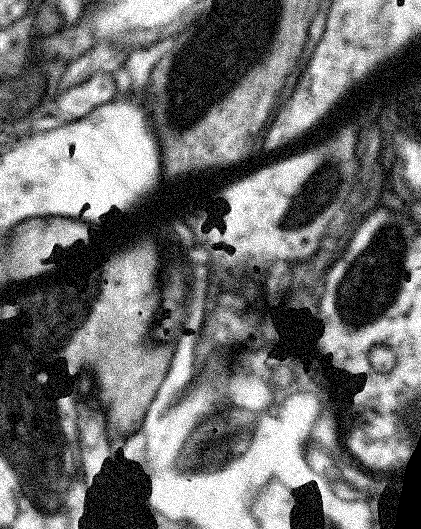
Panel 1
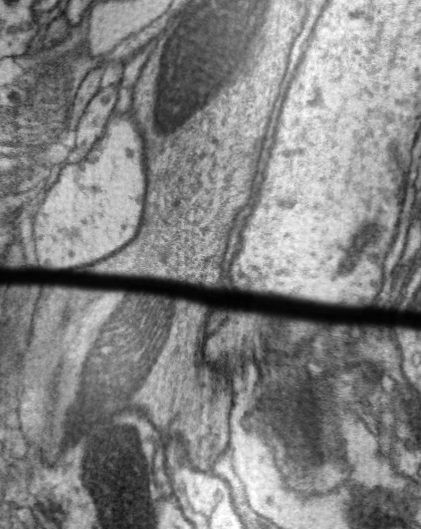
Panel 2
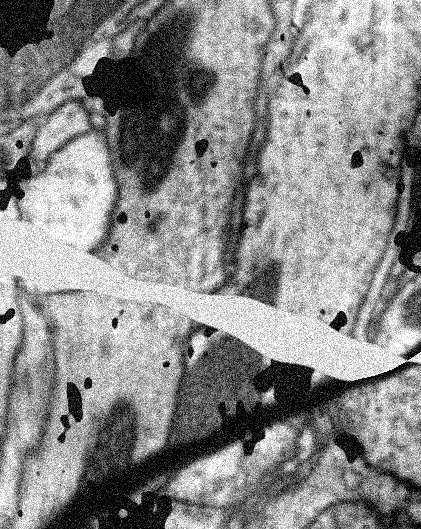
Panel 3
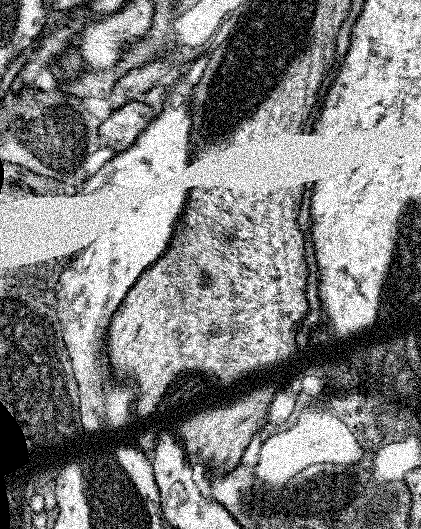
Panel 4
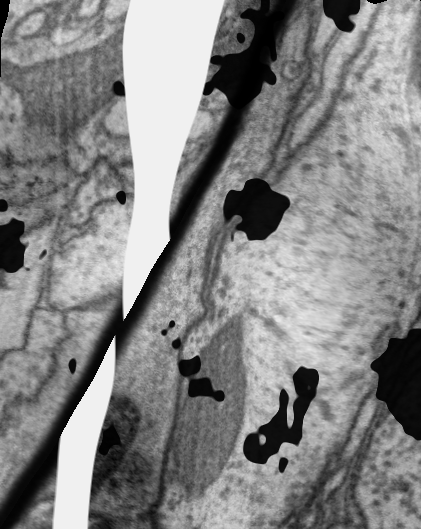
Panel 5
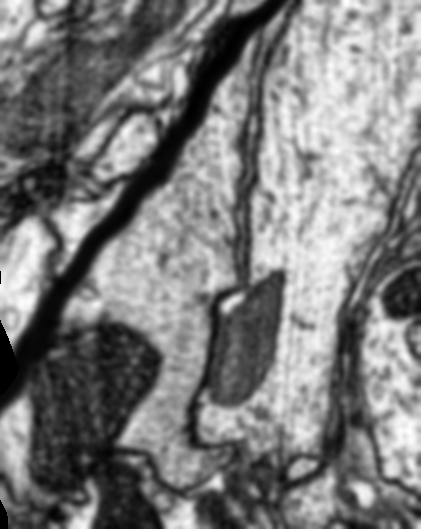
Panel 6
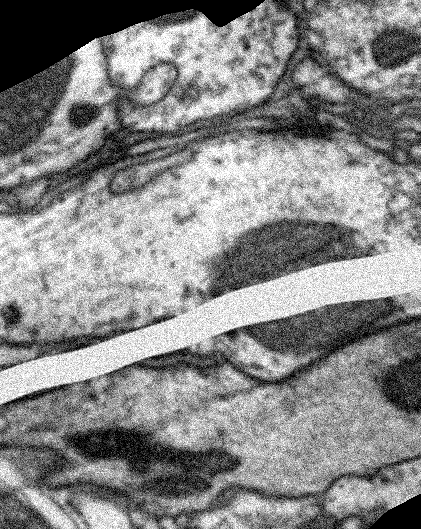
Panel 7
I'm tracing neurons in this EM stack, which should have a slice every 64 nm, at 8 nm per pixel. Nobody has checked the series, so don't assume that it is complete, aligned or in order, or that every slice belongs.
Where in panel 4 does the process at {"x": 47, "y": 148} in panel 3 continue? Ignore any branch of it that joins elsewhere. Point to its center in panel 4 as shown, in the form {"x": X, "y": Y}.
{"x": 120, "y": 132}

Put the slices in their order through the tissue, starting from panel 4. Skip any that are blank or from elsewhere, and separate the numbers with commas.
4, 1, 2, 6, 3, 5, 7

